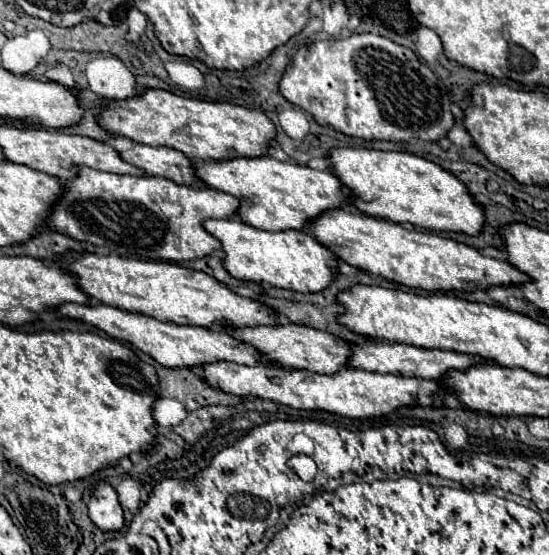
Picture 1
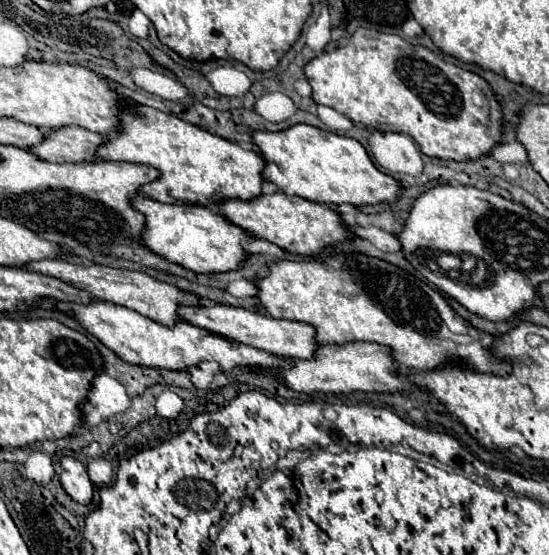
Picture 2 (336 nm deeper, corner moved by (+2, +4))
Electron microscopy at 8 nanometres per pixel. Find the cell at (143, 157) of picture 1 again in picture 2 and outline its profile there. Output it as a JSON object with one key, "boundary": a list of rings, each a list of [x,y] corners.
{"boundary":[[[59,127],[49,129],[41,143],[35,147],[27,147],[35,157],[55,163],[81,163],[81,161],[97,161],[95,151],[105,143],[105,137],[83,127]]]}

